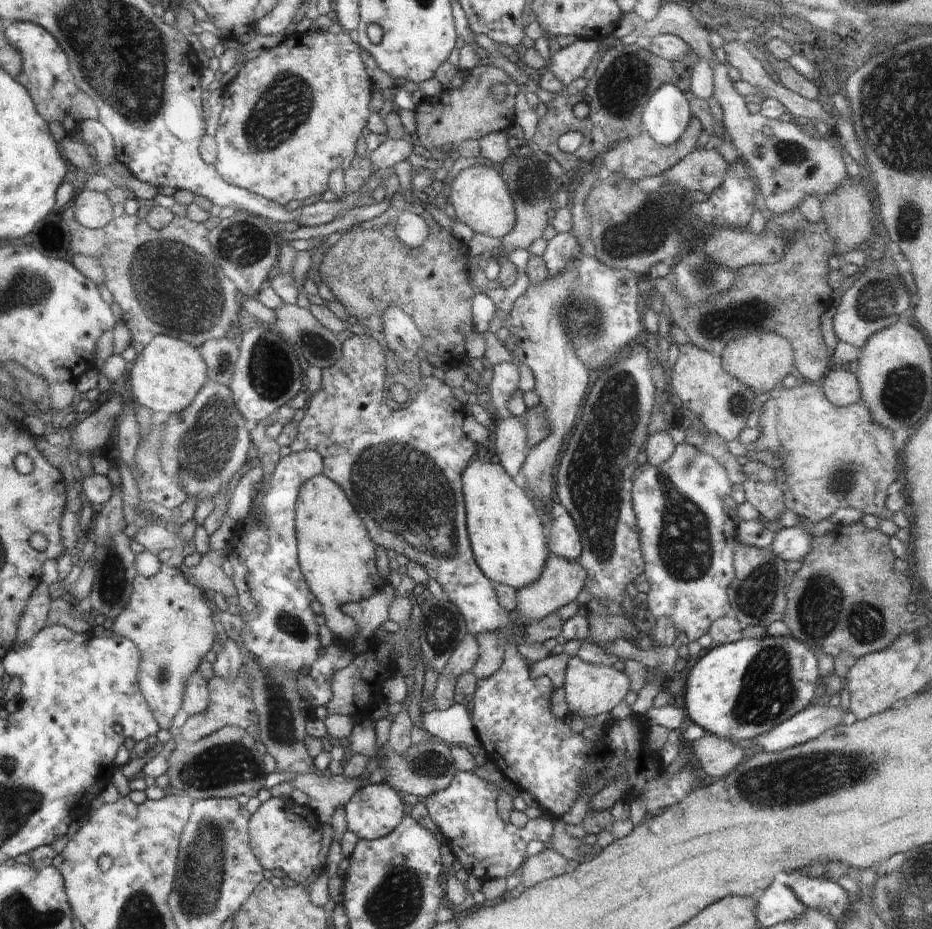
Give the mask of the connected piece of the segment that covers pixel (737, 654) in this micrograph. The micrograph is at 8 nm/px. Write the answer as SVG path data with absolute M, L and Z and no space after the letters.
M792 636L718 645L690 670L685 682L685 716L723 739L755 739L805 710L814 700L819 668L817 656Z

